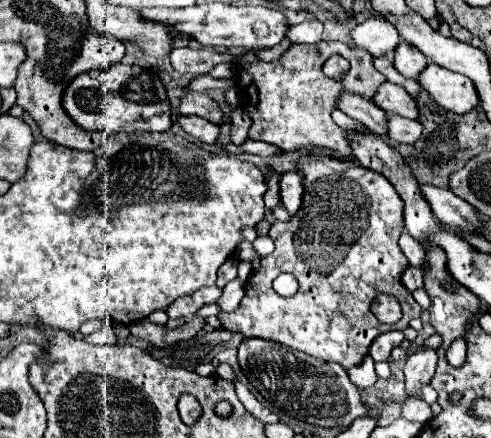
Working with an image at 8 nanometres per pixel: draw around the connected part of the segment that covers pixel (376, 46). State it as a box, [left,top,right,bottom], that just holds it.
[349,16,399,56]

